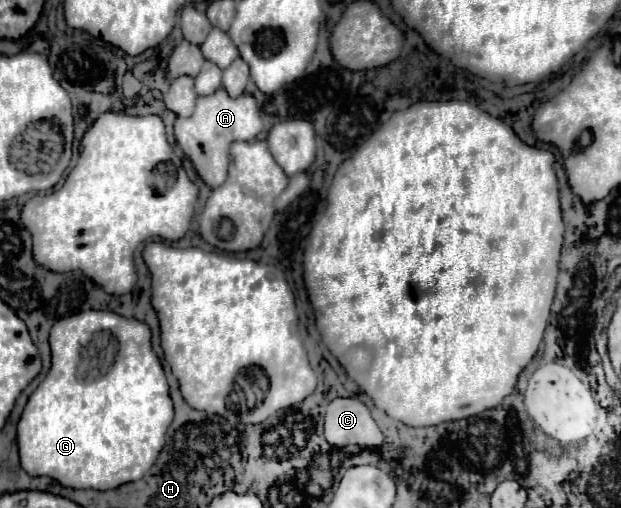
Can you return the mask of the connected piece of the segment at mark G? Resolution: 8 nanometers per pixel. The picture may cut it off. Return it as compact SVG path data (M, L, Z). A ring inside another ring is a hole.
M91 310L57 320L51 328L49 344L53 354L51 370L29 396L17 424L17 444L23 470L27 470L31 476L49 476L69 488L111 490L121 484L141 480L145 472L155 464L165 444L165 432L173 420L169 384L163 366L151 346L151 328L135 318ZM99 330L109 330L117 336L117 362L107 362L107 372L91 372L91 368L103 368L103 362L91 364L83 362L81 358L81 350Z

